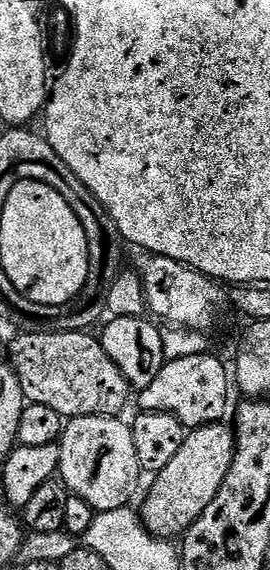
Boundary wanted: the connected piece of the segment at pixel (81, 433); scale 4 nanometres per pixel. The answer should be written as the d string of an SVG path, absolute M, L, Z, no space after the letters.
M101 414L100 416L84 416L83 418L71 418L65 423L66 431L63 432L62 438L58 442L58 447L60 448L60 464L58 465L58 474L60 475L60 480L64 483L67 490L70 491L71 495L76 498L80 498L92 504L92 508L96 512L101 512L103 510L115 510L121 506L130 506L132 500L130 497L134 494L134 489L138 486L138 478L143 477L142 469L140 468L140 460L136 460L136 443L132 441L132 432L130 431L130 426L127 423L122 423L123 419L118 416L107 416Z

